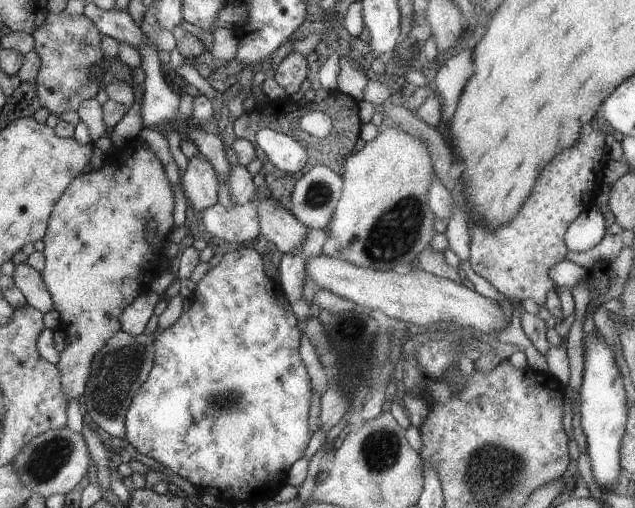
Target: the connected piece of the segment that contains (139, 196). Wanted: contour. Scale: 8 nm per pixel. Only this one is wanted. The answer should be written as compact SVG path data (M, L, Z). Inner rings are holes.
M135 137L133 140L127 141L121 148L113 151L113 154L105 158L102 166L98 169L87 171L87 173L80 172L70 183L67 185L64 193L55 201L52 206L51 214L49 215L46 233L42 238L44 244L44 249L42 255L44 256L44 267L41 269L41 280L43 281L47 291L53 301L53 308L59 315L66 318L65 324L65 338L67 338L67 347L58 353L59 360L55 365L59 373L59 389L63 393L63 399L65 403L71 403L71 401L78 400L82 397L85 389L86 378L89 377L89 363L93 359L93 355L105 345L105 341L120 330L119 317L121 316L121 311L139 295L139 293L144 292L148 289L149 284L156 277L157 274L161 273L159 258L164 252L168 253L170 246L166 244L165 248L161 247L154 249L147 242L145 236L145 224L147 221L155 222L155 234L157 237L166 239L168 234L171 232L173 226L173 213L174 210L174 197L172 194L171 186L169 181L165 177L163 172L163 164L157 159L157 156Z

